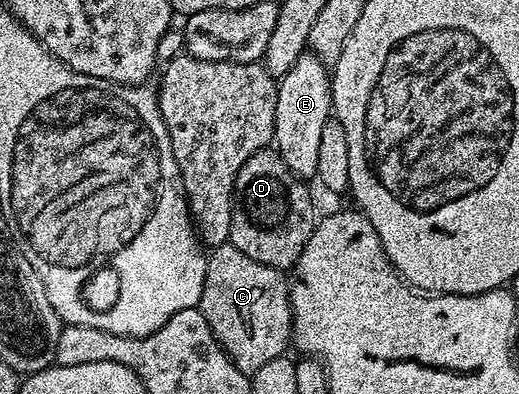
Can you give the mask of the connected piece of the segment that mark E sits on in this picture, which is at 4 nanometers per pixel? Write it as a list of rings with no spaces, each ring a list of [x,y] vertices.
[[[307,50],[300,58],[296,58],[296,66],[288,70],[278,81],[276,94],[276,122],[274,123],[273,147],[282,155],[288,170],[299,178],[316,177],[317,152],[320,151],[320,138],[324,134],[324,122],[332,118],[332,76],[327,65],[323,64],[319,56]]]

